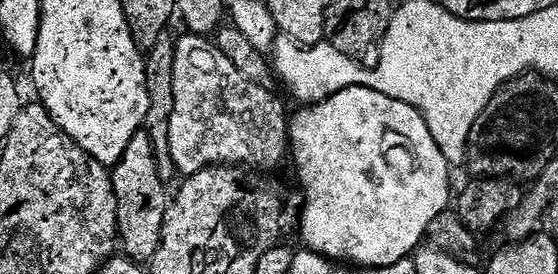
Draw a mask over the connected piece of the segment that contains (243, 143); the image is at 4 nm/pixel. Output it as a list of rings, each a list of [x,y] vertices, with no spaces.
[[[191,32],[185,33],[185,38],[182,37],[177,41],[176,44],[176,55],[174,56],[174,112],[170,116],[170,120],[168,123],[170,124],[170,156],[174,160],[174,164],[176,165],[177,171],[181,175],[187,176],[189,174],[193,174],[194,172],[198,172],[199,170],[205,170],[208,166],[219,166],[221,164],[247,164],[249,167],[252,168],[264,168],[260,166],[276,166],[279,164],[280,161],[283,160],[283,158],[287,159],[290,154],[290,143],[288,140],[288,128],[290,125],[290,118],[289,115],[286,113],[284,115],[284,106],[282,103],[279,102],[278,99],[275,98],[275,93],[273,93],[272,90],[267,90],[266,88],[262,88],[258,84],[254,84],[250,80],[246,80],[246,76],[242,76],[242,72],[238,72],[234,68],[234,64],[230,60],[226,60],[226,56],[222,56],[222,52],[220,50],[217,50],[213,48],[211,45],[203,46],[201,35],[194,34]]]

